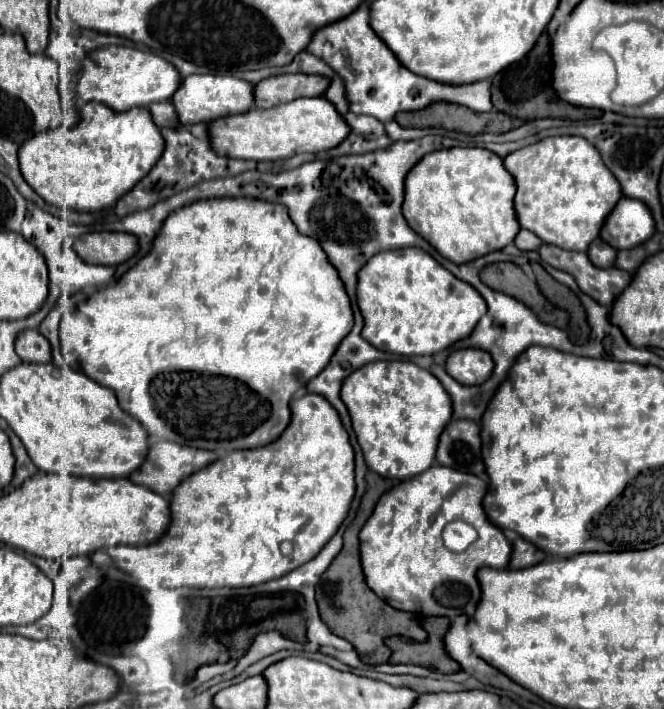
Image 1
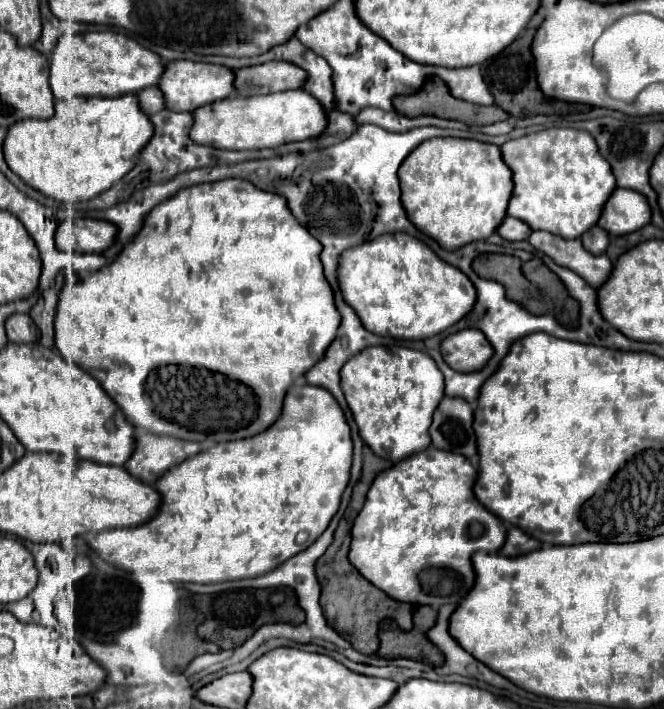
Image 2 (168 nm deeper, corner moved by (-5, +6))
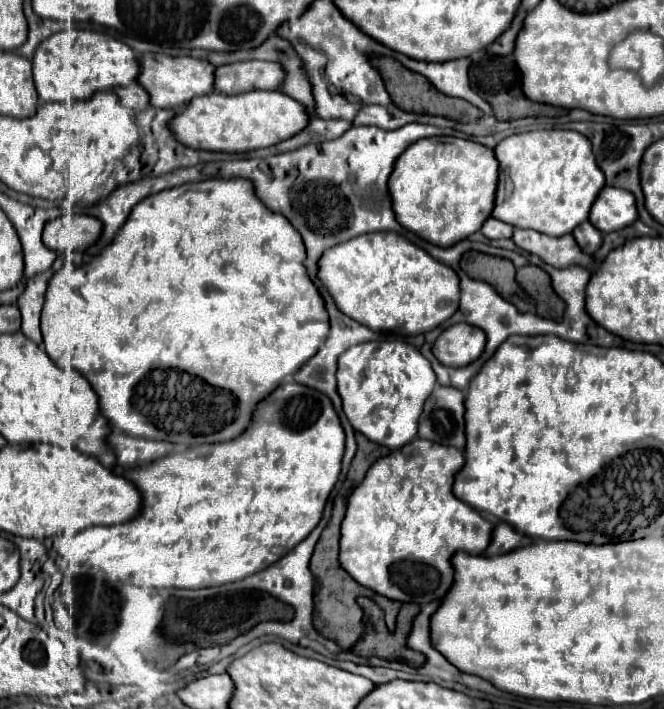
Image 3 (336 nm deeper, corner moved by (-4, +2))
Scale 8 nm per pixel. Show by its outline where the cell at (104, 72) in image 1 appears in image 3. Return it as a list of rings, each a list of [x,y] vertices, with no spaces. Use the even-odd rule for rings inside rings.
[[[66,28],[62,32],[56,32],[48,40],[44,40],[32,58],[32,70],[34,70],[34,84],[38,90],[38,96],[42,102],[64,102],[68,98],[74,100],[88,100],[98,90],[114,90],[118,86],[130,86],[138,80],[140,72],[140,56],[126,46],[124,42],[92,30],[74,30]]]

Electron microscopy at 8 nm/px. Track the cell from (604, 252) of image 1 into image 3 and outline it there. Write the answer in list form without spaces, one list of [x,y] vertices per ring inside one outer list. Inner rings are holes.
[[[590,222],[580,224],[580,226],[572,232],[572,236],[576,238],[578,246],[580,246],[582,252],[586,252],[586,254],[594,254],[594,252],[602,246],[602,232],[596,230]]]

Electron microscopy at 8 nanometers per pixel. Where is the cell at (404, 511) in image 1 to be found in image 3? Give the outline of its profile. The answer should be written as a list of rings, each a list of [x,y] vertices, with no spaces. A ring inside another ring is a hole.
[[[416,438],[404,448],[372,464],[362,484],[348,500],[346,518],[342,522],[340,538],[340,564],[362,586],[380,596],[398,602],[416,602],[424,606],[432,600],[444,600],[454,584],[452,556],[458,550],[484,552],[490,546],[494,524],[488,522],[466,502],[458,500],[452,492],[454,476],[462,468],[464,456],[452,446],[430,444],[430,440]]]

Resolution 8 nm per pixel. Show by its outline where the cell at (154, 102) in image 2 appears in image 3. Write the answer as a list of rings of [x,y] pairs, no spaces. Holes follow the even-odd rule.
[[[134,82],[134,84],[126,86],[126,88],[118,88],[116,94],[120,96],[120,102],[126,108],[130,108],[134,114],[140,114],[142,110],[146,110],[146,106],[150,106],[150,98],[148,98],[146,90],[138,82]]]

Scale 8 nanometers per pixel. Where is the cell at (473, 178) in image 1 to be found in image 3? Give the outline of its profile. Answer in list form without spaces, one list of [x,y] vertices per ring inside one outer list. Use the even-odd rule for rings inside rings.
[[[452,136],[424,138],[414,142],[396,160],[388,188],[392,194],[392,208],[400,226],[432,244],[454,246],[454,242],[462,242],[462,238],[468,238],[474,232],[478,232],[482,228],[482,222],[486,222],[486,218],[492,216],[494,190],[498,188],[498,160],[494,158],[494,150],[472,140]]]

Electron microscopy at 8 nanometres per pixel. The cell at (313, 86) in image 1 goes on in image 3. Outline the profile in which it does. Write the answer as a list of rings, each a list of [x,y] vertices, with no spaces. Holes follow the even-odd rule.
[[[236,62],[216,68],[214,88],[222,94],[244,94],[252,90],[280,90],[282,66],[278,62]]]

